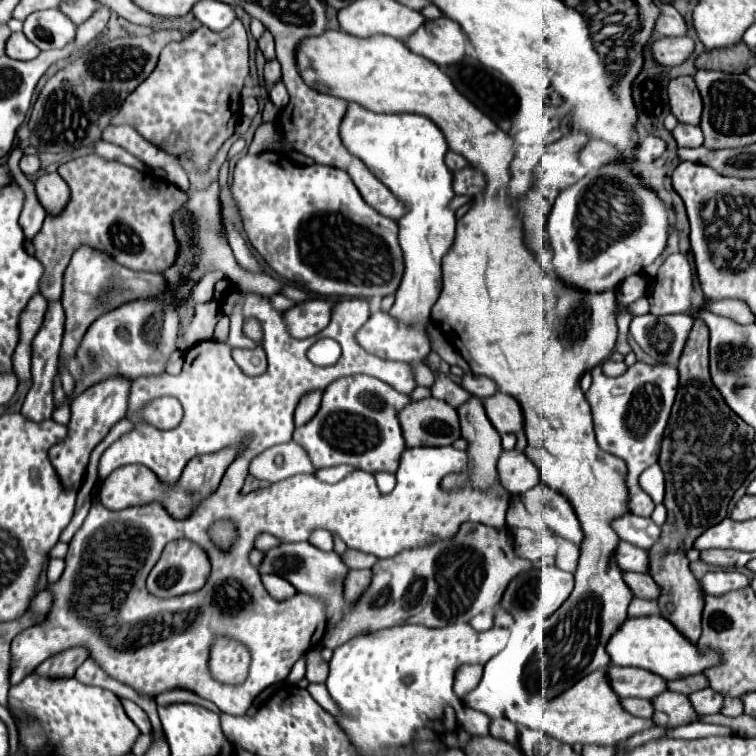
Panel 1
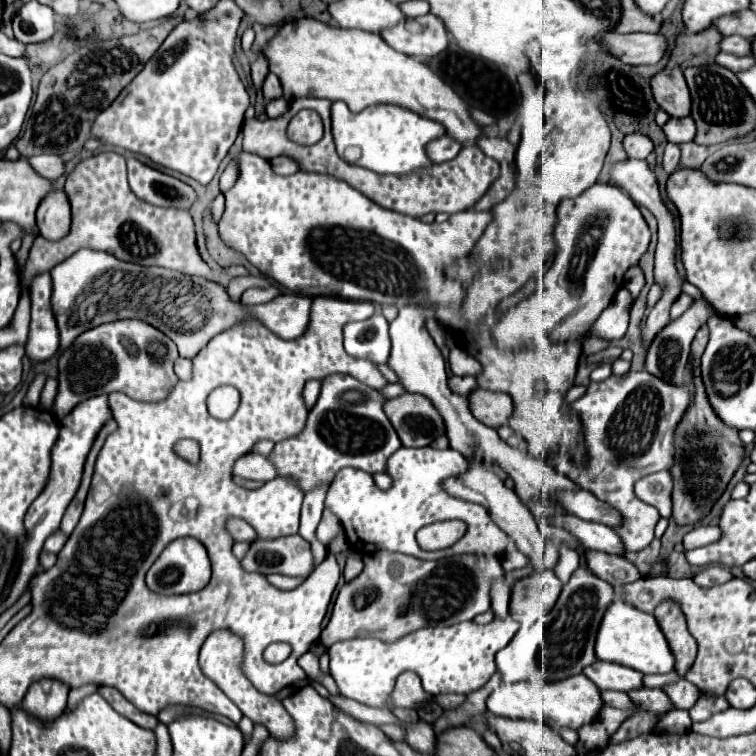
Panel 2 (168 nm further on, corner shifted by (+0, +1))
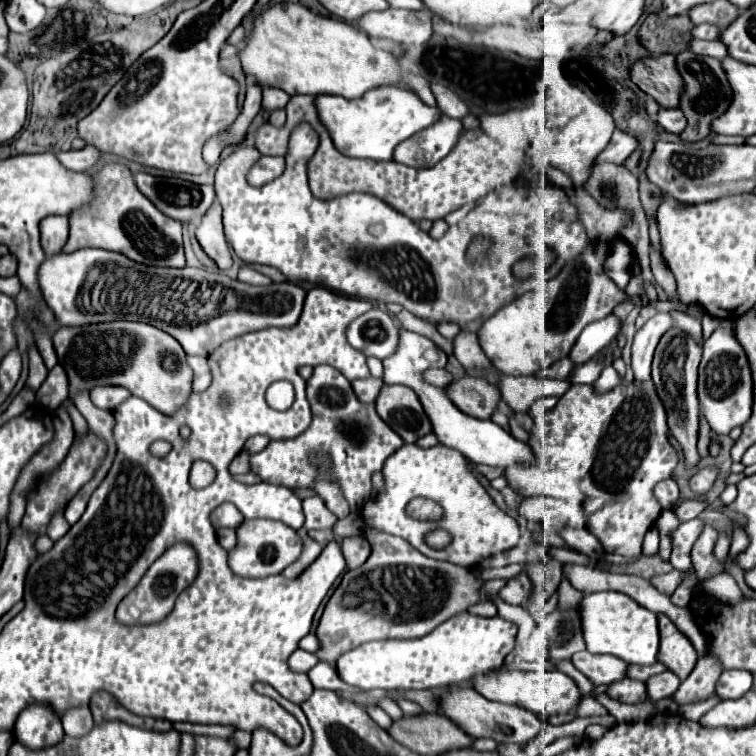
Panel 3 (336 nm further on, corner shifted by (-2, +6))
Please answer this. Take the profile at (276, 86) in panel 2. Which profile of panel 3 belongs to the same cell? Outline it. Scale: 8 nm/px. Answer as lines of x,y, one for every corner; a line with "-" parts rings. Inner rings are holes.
278,88
262,90
262,108
268,112
284,108
288,104
288,100
290,100
290,96
284,90
278,90

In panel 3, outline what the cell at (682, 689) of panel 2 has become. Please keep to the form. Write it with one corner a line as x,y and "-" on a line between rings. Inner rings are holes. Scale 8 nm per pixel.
666,670
666,672
658,674
658,676
650,676
650,680
646,680
644,684
646,684
648,698
652,702
658,702
658,700
668,698
668,696
672,696
676,692
676,688
680,686
680,678
674,672

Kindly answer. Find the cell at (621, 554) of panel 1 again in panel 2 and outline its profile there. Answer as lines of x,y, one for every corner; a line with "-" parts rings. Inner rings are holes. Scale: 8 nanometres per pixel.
554,515
550,519
554,525
562,525
568,531
572,531
580,543
588,549
596,549
596,551
604,551
604,553
616,553
616,555
624,555
624,543
620,541
618,533
602,523
590,523
590,521
580,521
574,515

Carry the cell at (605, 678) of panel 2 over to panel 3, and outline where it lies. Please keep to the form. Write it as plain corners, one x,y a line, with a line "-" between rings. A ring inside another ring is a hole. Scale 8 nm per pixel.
588,650
576,652
572,658
572,664
594,684
612,684
616,680
622,680
626,676
626,662
610,656
610,654
592,654

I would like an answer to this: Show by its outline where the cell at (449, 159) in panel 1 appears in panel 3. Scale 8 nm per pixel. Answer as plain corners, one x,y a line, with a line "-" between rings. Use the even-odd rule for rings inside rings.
442,114
438,124
432,124
418,132
418,136
410,136
410,140
398,144
398,148
394,148
394,160
414,168
430,168
452,150
460,132
462,122

